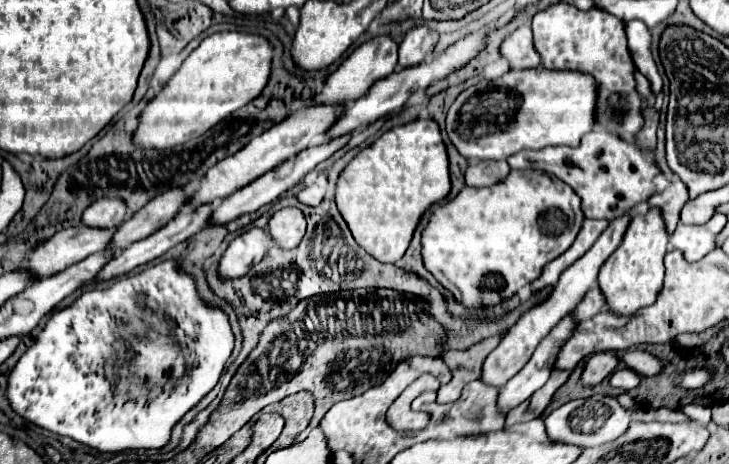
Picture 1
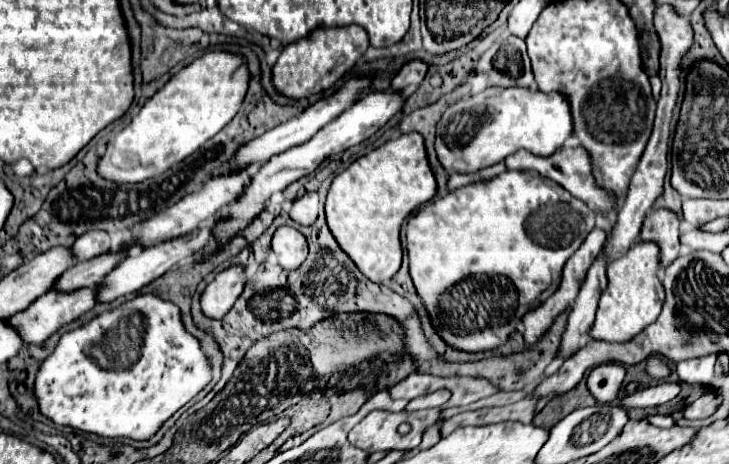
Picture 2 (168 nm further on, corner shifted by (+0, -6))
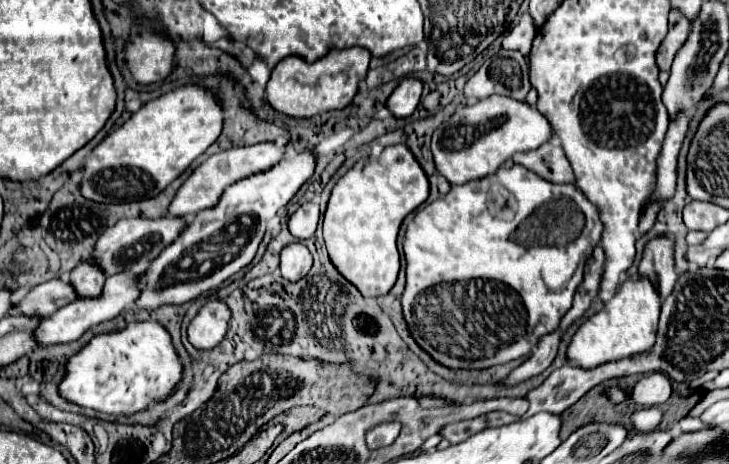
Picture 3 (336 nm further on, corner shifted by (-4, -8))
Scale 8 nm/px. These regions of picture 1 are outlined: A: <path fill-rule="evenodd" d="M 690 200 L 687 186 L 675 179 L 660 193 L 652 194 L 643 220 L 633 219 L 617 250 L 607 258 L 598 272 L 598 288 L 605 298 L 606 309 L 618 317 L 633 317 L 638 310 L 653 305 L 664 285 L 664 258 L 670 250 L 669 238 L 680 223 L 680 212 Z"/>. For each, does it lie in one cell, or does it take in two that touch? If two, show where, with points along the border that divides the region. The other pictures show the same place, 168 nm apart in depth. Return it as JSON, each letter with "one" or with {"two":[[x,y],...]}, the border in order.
{"A":{"two":[[647,207],[656,208],[659,211],[664,222],[666,234],[669,237]]}}

